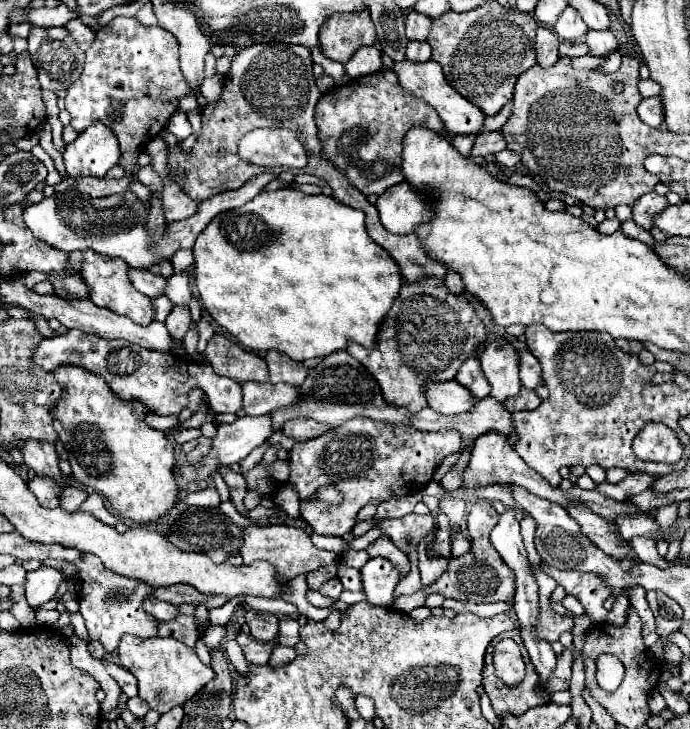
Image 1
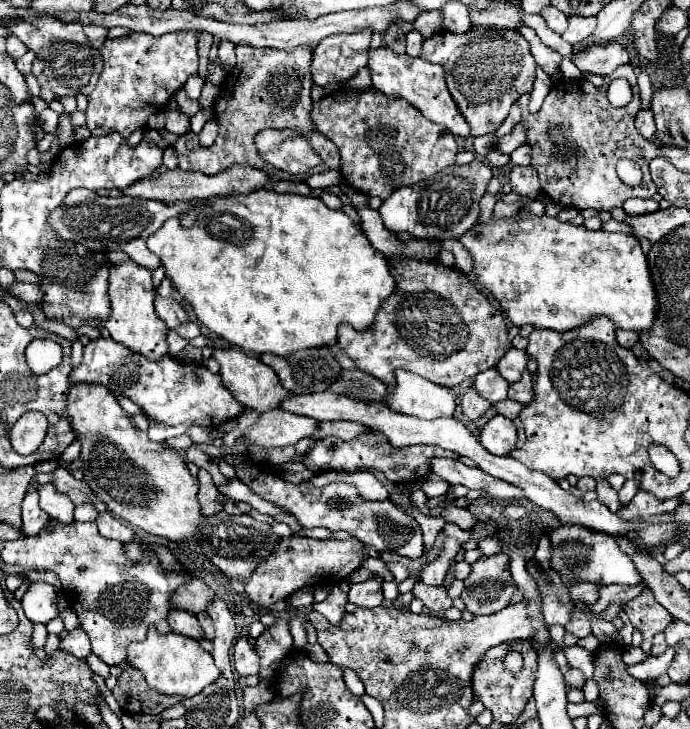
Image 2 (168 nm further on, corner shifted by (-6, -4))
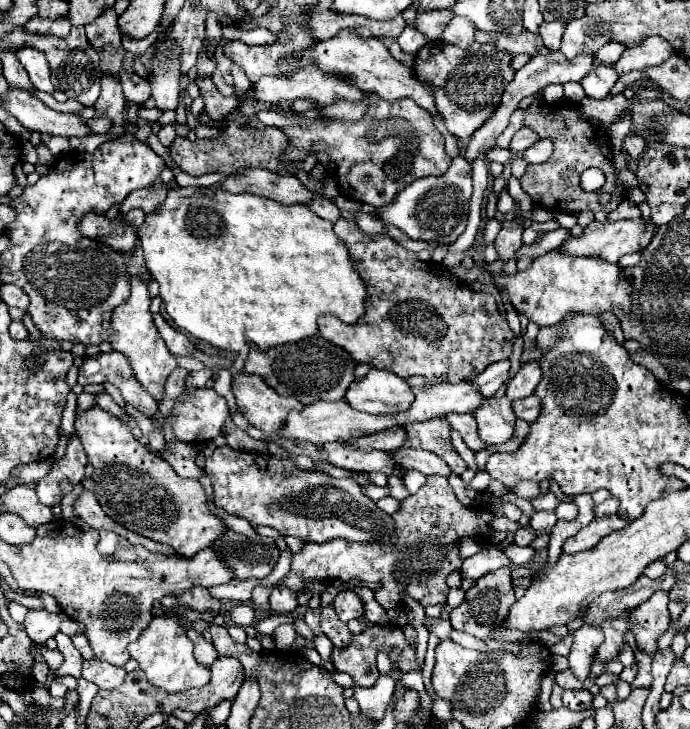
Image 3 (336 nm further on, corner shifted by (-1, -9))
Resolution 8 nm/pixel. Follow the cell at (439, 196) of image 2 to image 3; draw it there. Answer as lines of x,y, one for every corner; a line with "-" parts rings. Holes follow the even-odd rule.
456,156
442,176
428,176
412,182
408,188
404,188
404,192
400,192
400,196
396,196
396,200
378,208
376,216
384,224
394,224
412,240
452,244
466,228
470,196
472,196
472,164
466,162
462,156

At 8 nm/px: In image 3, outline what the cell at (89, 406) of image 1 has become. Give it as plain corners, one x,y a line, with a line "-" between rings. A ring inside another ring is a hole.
92,406
76,416
74,426
86,450
88,464
94,468
90,476
94,480
94,494
114,522
168,544
184,556
194,556
222,536
224,524
208,510
204,486
198,480
180,478
160,454
148,452
120,418
100,406

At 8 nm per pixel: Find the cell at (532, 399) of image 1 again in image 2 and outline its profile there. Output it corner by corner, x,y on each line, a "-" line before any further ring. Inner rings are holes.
525,371
521,381
509,385
509,399
515,399
523,405
533,401
533,383
531,383
531,373
529,371

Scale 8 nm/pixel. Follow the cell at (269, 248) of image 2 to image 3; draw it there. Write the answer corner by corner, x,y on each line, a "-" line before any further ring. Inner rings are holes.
172,188
164,204
160,206
160,210
154,214
148,214
144,220
144,228
140,228
140,244
144,250
146,266
152,272
152,276
158,280
164,308
178,328
190,332
192,336
200,340
210,342
216,348
230,350
230,352
236,352
240,358
246,358
250,352
250,344
254,344
260,352
266,352
280,344
292,344
292,342
300,342
304,338
314,336
318,332
318,318
324,314
332,314
344,324
356,324
356,320
364,316
366,296
368,296
366,282
360,278
354,266
354,260
348,254
348,246
334,234
330,220
316,216
306,204
280,204
272,198
264,198
264,196
256,196
248,192
230,194
230,192
220,190
214,196
202,196
202,198
196,198
194,192
196,188

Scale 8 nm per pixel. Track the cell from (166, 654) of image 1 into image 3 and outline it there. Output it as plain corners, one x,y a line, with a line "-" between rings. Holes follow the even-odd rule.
174,616
154,618
152,624
148,624
148,628
142,632
142,636
128,646
130,656
138,662
140,670
146,674
148,682
170,694
184,692
190,688
202,688
210,682
210,676
212,676
210,666
196,662
192,650
194,650
194,646
186,636
186,628
182,628
174,620

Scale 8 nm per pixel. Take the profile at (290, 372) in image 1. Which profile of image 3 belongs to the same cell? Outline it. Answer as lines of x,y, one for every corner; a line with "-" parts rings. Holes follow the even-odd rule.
314,336
312,340
300,340
300,344
286,344
280,348
272,348
272,352
252,352
246,358
244,370
248,374
258,374
264,378
270,388
274,388
280,396
294,396
302,404
314,404
318,400
342,400
348,384
354,380
356,362
338,346
330,344
322,336

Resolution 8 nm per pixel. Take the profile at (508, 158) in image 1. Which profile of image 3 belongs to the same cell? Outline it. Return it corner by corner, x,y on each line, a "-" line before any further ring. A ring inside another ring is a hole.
538,140
534,146
530,146
528,150
522,152
522,158
528,164
540,164
544,160
548,160
552,154
552,142
550,140

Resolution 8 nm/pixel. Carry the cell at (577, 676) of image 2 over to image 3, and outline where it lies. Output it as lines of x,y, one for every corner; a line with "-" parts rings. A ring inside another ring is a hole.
582,624
576,632
574,632
574,642
568,654
568,662
570,662
570,670
578,680
586,680
590,674
590,666
592,660
596,656
596,648
602,644
604,634
602,628
596,626
588,626

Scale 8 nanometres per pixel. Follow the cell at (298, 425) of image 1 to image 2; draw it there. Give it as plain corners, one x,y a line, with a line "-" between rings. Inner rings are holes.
325,421
325,423
319,423
319,431
317,431
317,435
313,439
323,439
323,437
329,437
329,435
335,435
335,437
339,437
343,441
353,441
363,433
367,433
367,429
361,423

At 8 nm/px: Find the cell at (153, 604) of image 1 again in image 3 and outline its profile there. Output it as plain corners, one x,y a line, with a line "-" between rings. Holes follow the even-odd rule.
188,628
188,638
194,642
194,656
197,662
202,662
202,664
212,664
216,658
218,658
218,652
216,648
204,639
204,636
192,628

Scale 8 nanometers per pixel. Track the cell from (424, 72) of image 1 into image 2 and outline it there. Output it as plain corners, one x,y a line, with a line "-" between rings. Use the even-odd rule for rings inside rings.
387,47
379,49
369,49
369,71
371,71
371,81
377,91
381,91
387,97
395,99
407,99
413,107
417,107
427,119
433,123
445,125
453,135
469,137
469,125
459,113
457,105
453,105
453,97
447,91
445,85
445,73
441,65
433,65
423,59
413,59
409,55
397,55

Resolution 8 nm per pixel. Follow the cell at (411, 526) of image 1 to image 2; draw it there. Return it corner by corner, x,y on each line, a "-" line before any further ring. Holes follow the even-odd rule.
253,461
233,463
235,475
243,481
255,495
277,505
279,509
291,513
301,527
325,527
329,531
347,531
357,537
361,543
375,547
377,551
395,551
397,555
405,555
417,559
423,555
423,533
419,523
403,513
399,507
391,507
391,501
365,501
353,485
335,481
325,487
313,487
309,481
291,483
279,477
277,471
269,471
263,465

